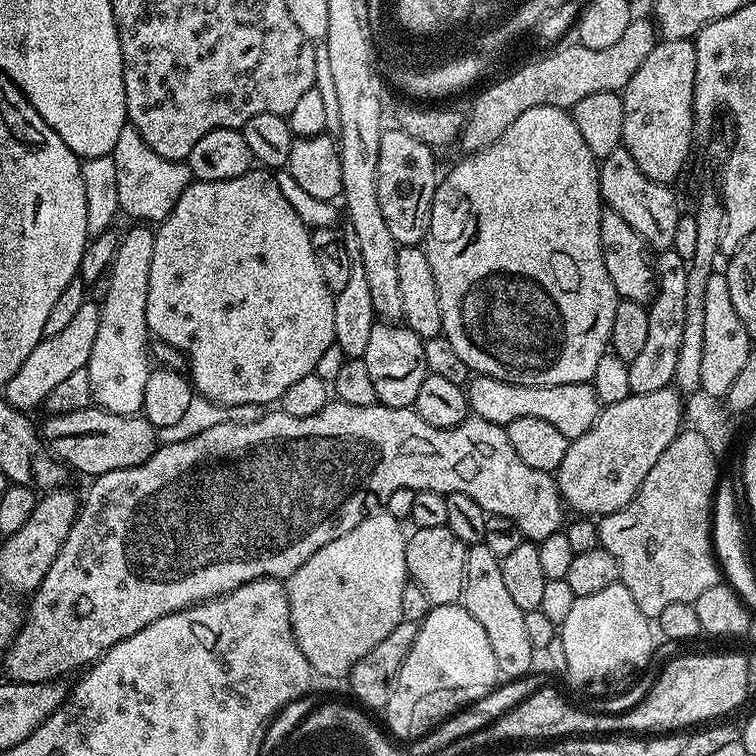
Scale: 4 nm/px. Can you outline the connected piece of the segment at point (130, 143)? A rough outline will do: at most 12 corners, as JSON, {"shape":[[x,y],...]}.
{"shape":[[124,127],[111,156],[119,211],[165,220],[194,180]]}

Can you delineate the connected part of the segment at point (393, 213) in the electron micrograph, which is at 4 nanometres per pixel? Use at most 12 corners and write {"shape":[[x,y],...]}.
{"shape":[[385,127],[378,206],[397,245],[420,246],[437,153]]}

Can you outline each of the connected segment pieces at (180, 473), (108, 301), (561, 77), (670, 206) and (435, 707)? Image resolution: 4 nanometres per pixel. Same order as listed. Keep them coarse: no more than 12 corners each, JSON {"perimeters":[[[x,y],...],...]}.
{"perimeters":[[[333,399],[91,481],[3,653],[84,670],[394,490],[565,527],[503,424]],[[121,235],[87,366],[93,405],[143,409],[156,237]],[[634,18],[606,50],[585,44],[522,65],[473,98],[469,153],[534,106],[571,110],[623,93],[658,29]],[[624,147],[598,167],[601,201],[671,249],[682,208]],[[463,603],[419,621],[387,731],[415,742],[501,679]]]}

